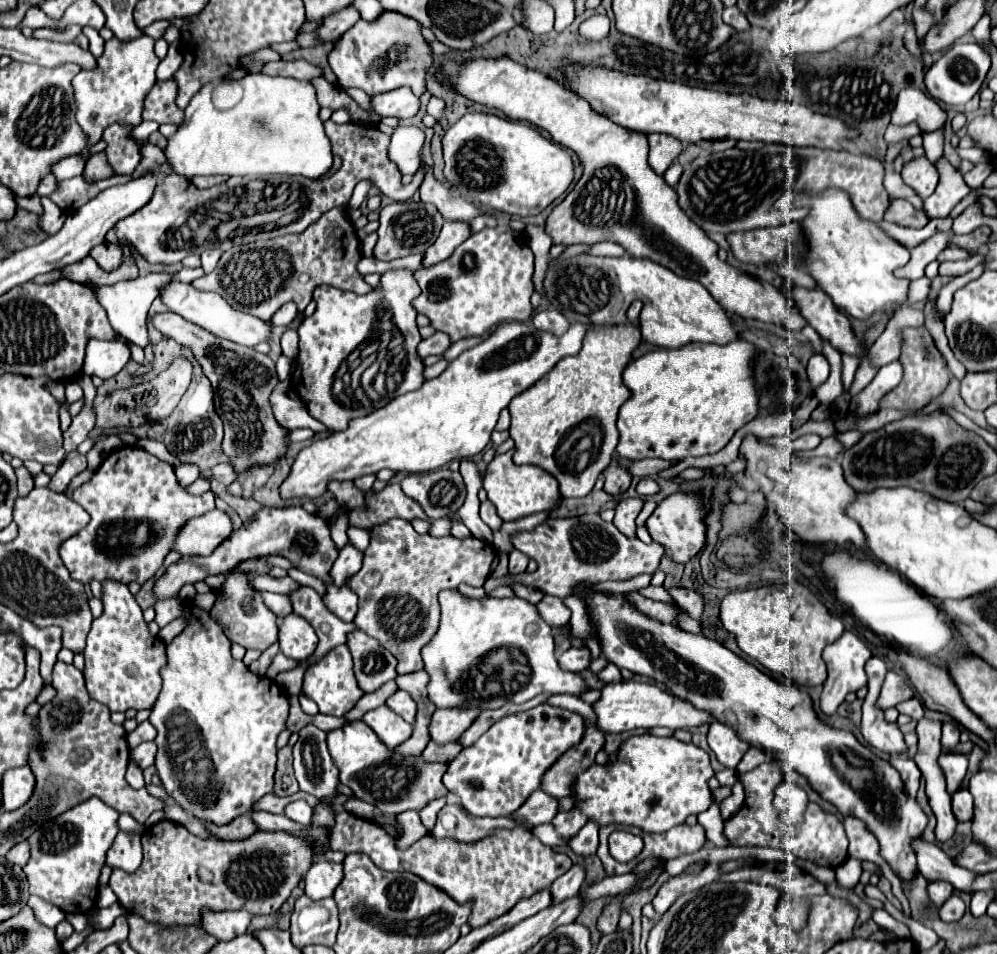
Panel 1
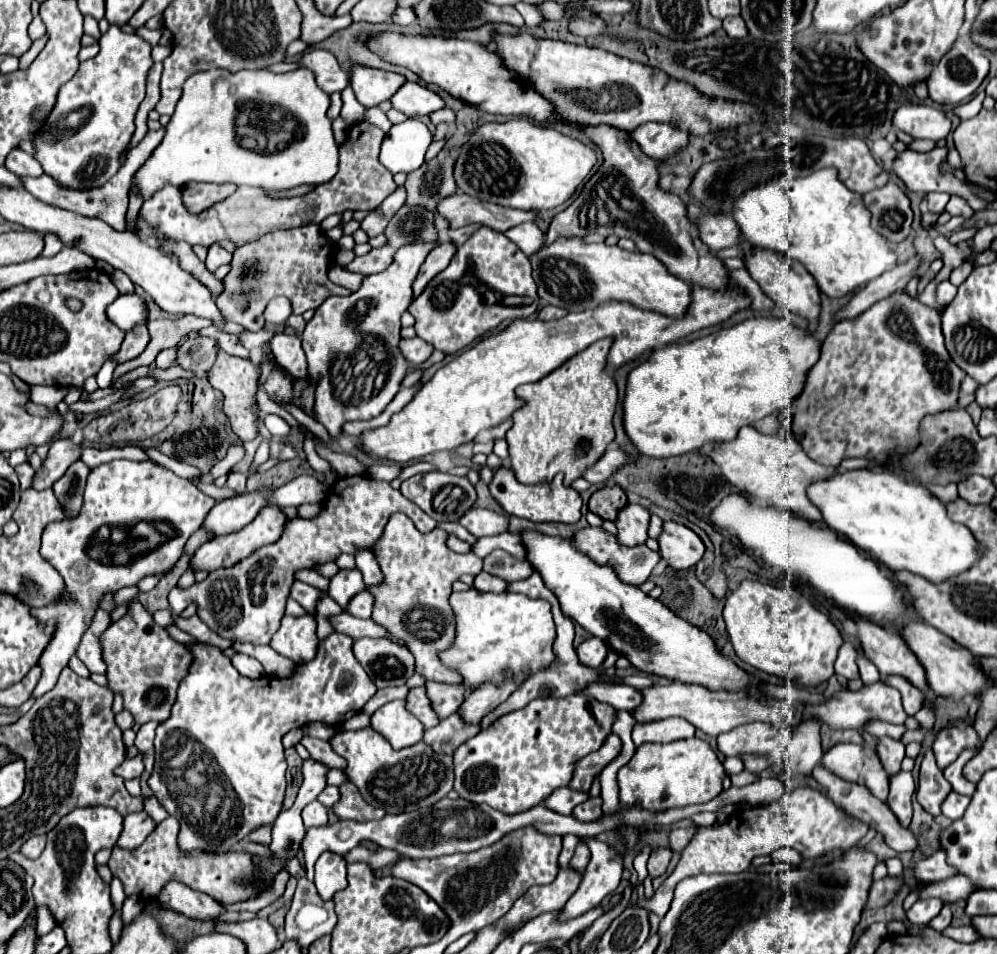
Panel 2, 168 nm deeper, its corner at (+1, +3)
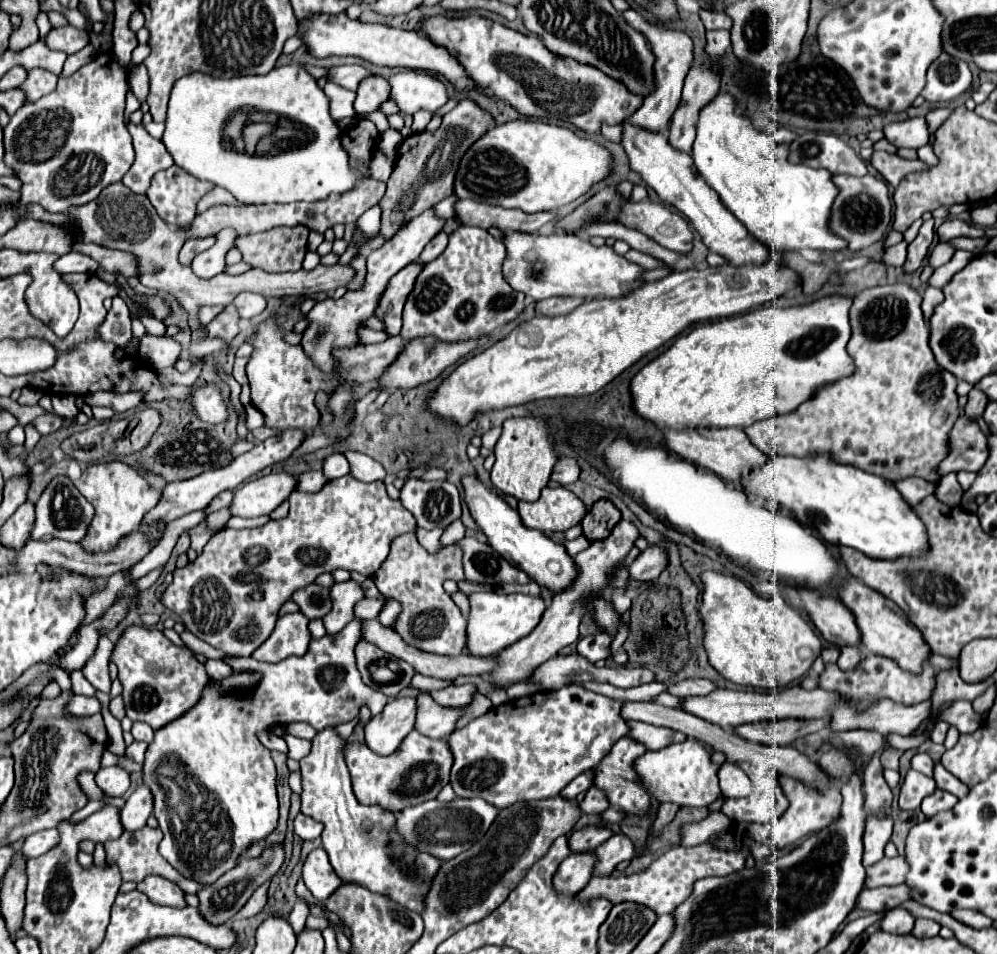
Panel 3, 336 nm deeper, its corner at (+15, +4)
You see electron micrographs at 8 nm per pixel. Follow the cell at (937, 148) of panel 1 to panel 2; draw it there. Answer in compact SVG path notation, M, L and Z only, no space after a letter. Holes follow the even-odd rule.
M951 196L949 204L947 204L947 212L951 216L963 216L963 218L969 218L969 212L967 212L967 202L959 196Z

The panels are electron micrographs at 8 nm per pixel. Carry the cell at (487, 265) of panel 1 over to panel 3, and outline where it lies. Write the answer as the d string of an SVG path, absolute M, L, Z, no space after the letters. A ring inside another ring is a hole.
M459 227L449 235L449 245L447 249L427 263L417 277L415 289L411 291L405 309L403 309L403 327L401 327L401 337L405 341L413 341L417 337L435 337L443 343L457 343L457 341L469 341L477 339L483 335L489 335L497 327L507 325L513 321L525 307L525 295L515 291L503 277L503 261L507 257L507 249L501 241L493 239L485 229L479 227ZM495 299L505 299L505 305L491 305Z

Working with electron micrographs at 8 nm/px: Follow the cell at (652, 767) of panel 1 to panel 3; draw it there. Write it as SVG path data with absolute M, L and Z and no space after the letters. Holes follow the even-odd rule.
M687 739L683 743L675 743L659 751L643 753L633 761L633 769L639 777L639 783L647 787L647 793L659 803L669 801L685 807L707 807L721 795L717 783L719 765L711 763L709 751L695 739Z

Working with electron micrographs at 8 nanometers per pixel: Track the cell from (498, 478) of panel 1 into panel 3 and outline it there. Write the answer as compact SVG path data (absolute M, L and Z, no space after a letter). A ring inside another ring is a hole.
M545 487L533 503L519 501L519 517L525 527L539 531L567 531L585 515L585 505L565 487Z

